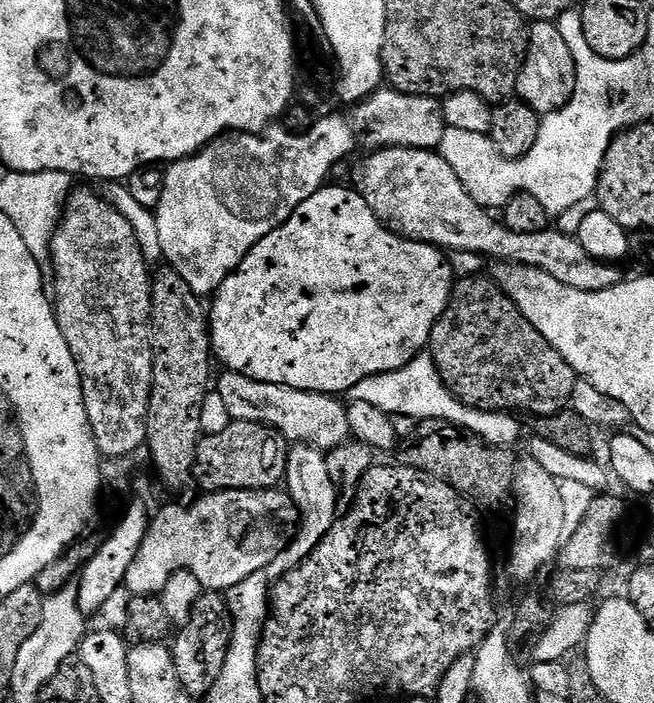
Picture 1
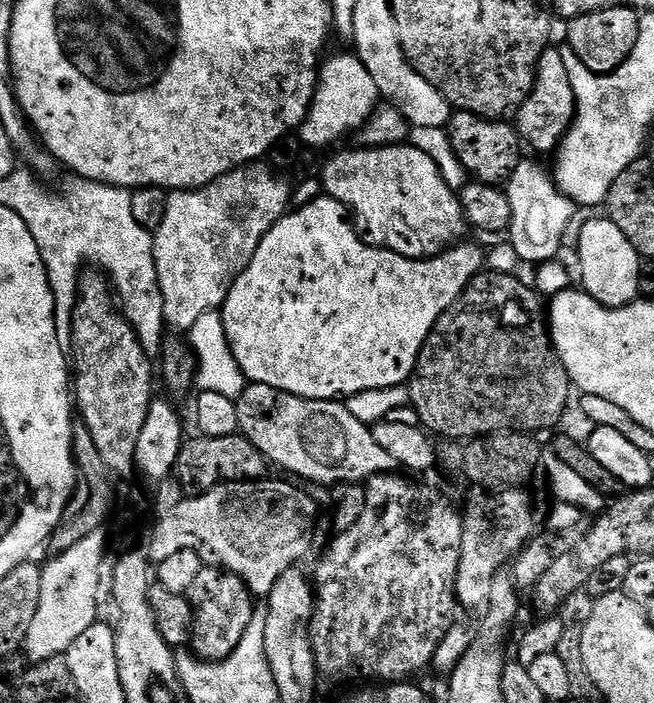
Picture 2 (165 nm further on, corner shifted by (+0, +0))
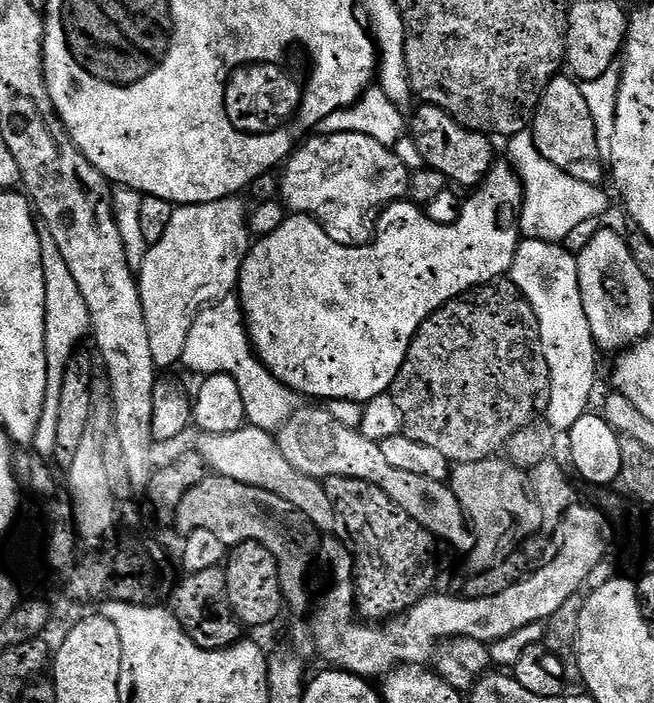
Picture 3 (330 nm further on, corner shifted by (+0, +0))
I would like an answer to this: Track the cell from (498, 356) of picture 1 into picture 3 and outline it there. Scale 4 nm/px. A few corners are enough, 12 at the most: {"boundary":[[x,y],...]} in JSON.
{"boundary":[[511,282],[428,316],[390,395],[403,435],[493,459],[551,396]]}

